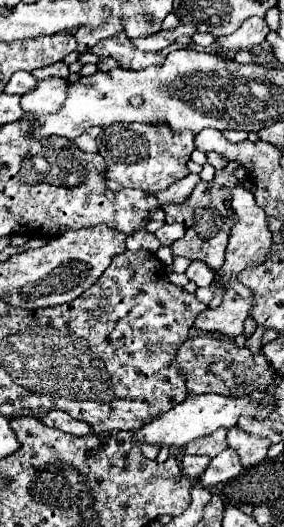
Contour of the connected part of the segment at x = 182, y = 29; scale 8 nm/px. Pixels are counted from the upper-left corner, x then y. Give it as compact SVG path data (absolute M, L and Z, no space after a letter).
M179 26L175 30L161 30L161 32L155 32L155 34L149 34L149 36L141 36L141 38L133 38L131 44L139 50L145 50L145 52L159 52L167 46L171 46L179 36L193 36L195 34L195 28L191 26Z

